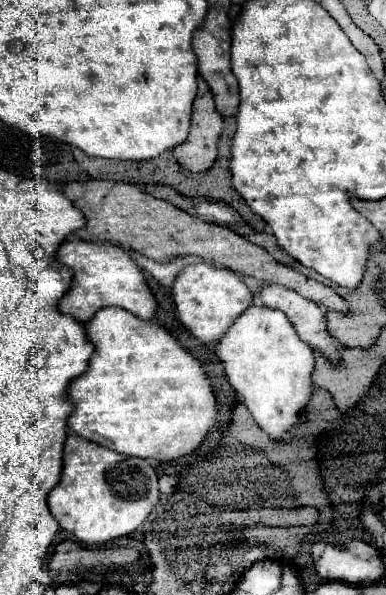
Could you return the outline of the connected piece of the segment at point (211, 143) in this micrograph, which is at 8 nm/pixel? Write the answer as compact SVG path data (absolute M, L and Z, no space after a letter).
M197 77L197 97L191 113L191 129L183 143L173 149L175 159L191 173L207 171L217 157L217 139L223 131L223 117L215 109L213 93L205 79Z

